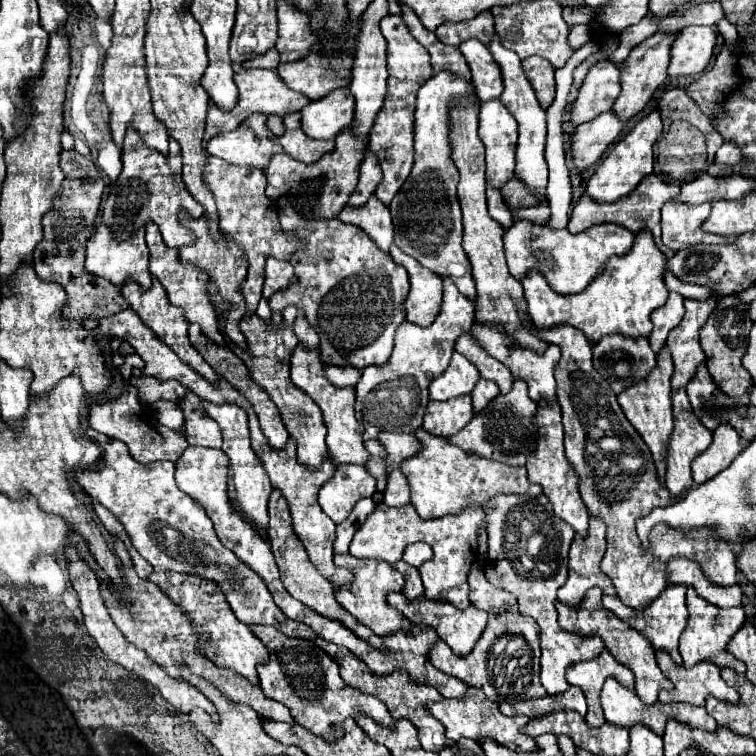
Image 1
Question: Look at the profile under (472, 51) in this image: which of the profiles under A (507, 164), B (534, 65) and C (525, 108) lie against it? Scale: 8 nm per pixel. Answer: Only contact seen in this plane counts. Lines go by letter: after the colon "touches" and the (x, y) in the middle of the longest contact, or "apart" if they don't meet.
A: touches (489, 100)
B: apart
C: touches (500, 70)

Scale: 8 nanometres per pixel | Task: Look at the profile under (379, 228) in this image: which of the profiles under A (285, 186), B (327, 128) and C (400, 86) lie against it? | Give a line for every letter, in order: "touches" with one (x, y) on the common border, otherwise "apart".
A: touches (341, 210)
B: apart
C: touches (380, 200)

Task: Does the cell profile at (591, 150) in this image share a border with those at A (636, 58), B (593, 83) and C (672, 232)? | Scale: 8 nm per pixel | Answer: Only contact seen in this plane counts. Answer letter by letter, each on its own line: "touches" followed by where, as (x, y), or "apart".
A: touches (618, 117)
B: touches (593, 118)
C: apart

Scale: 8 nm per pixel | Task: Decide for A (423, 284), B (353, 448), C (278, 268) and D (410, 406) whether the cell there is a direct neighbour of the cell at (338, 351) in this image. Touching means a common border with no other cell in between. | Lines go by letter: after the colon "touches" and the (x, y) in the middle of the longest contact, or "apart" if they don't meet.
A: touches (409, 281)
B: touches (321, 356)
C: touches (280, 290)
D: touches (392, 348)

